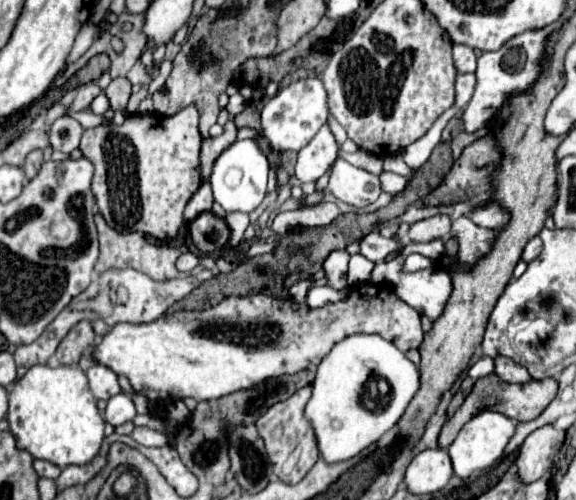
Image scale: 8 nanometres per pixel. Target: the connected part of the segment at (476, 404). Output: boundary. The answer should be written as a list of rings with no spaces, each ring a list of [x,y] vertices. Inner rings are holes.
[[[490,375],[490,377],[484,377],[484,379],[478,379],[472,393],[466,397],[466,401],[462,403],[462,407],[444,423],[442,431],[440,431],[440,437],[438,437],[438,447],[446,449],[454,437],[458,435],[458,431],[462,429],[464,423],[468,423],[474,415],[478,415],[480,411],[484,409],[490,409],[490,411],[498,411],[510,419],[516,419],[516,421],[532,421],[536,419],[544,409],[546,405],[554,399],[558,391],[558,383],[556,379],[542,379],[542,381],[530,381],[526,385],[506,385],[502,383],[496,375]]]

